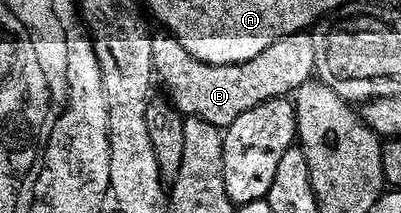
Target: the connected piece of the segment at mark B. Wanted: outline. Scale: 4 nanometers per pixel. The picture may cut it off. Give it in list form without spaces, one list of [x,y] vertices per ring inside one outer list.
[[[308,31],[290,33],[274,45],[262,49],[258,57],[234,65],[210,65],[194,59],[173,35],[167,33],[152,36],[152,69],[164,78],[166,86],[172,90],[171,102],[185,117],[195,117],[210,121],[210,125],[221,129],[229,127],[246,109],[254,109],[267,99],[291,96],[306,80],[313,78],[314,41]]]

